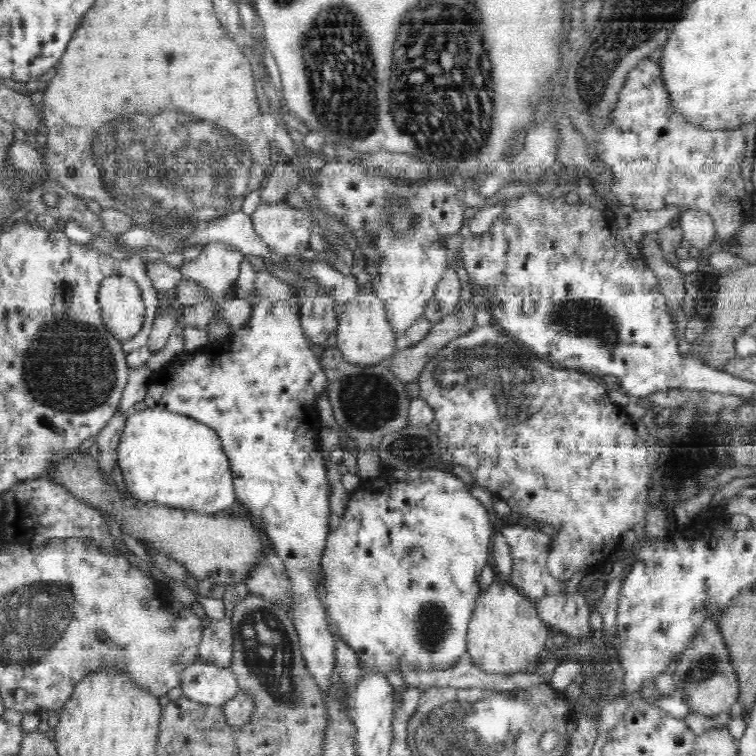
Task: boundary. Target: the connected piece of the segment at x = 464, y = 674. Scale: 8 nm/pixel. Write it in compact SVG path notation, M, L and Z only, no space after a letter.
M464 654L458 663L453 668L447 670L432 670L432 671L416 671L416 670L402 670L399 672L404 679L405 684L410 688L420 688L425 690L427 688L438 687L452 687L452 688L474 688L480 687L483 689L492 689L493 691L514 691L516 688L530 688L530 686L538 686L538 684L546 684L549 682L551 675L544 677L540 676L538 672L525 672L523 674L517 673L514 675L499 675L494 673L487 673L482 671L478 666L472 663L472 659L468 654Z

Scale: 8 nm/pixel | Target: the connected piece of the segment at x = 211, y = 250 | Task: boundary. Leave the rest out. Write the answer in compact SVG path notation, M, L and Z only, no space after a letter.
M212 242L203 246L201 253L197 258L185 263L179 267L182 278L196 281L196 284L206 289L206 295L210 300L215 302L225 298L225 294L234 286L240 270L240 264L244 260L245 255L236 248L221 244L220 242Z

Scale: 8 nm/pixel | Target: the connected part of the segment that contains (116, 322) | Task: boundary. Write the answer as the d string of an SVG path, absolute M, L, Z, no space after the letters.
M119 272L103 277L99 284L98 300L103 323L118 342L123 344L140 332L145 304L134 279Z

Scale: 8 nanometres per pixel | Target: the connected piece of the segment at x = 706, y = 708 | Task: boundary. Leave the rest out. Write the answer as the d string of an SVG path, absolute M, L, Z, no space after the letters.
M704 609L704 621L691 640L690 648L680 656L678 667L672 674L675 695L690 705L690 712L699 712L704 716L716 716L720 712L728 711L730 706L737 702L740 691L737 669L732 664L732 658L718 622L709 617L708 610Z

